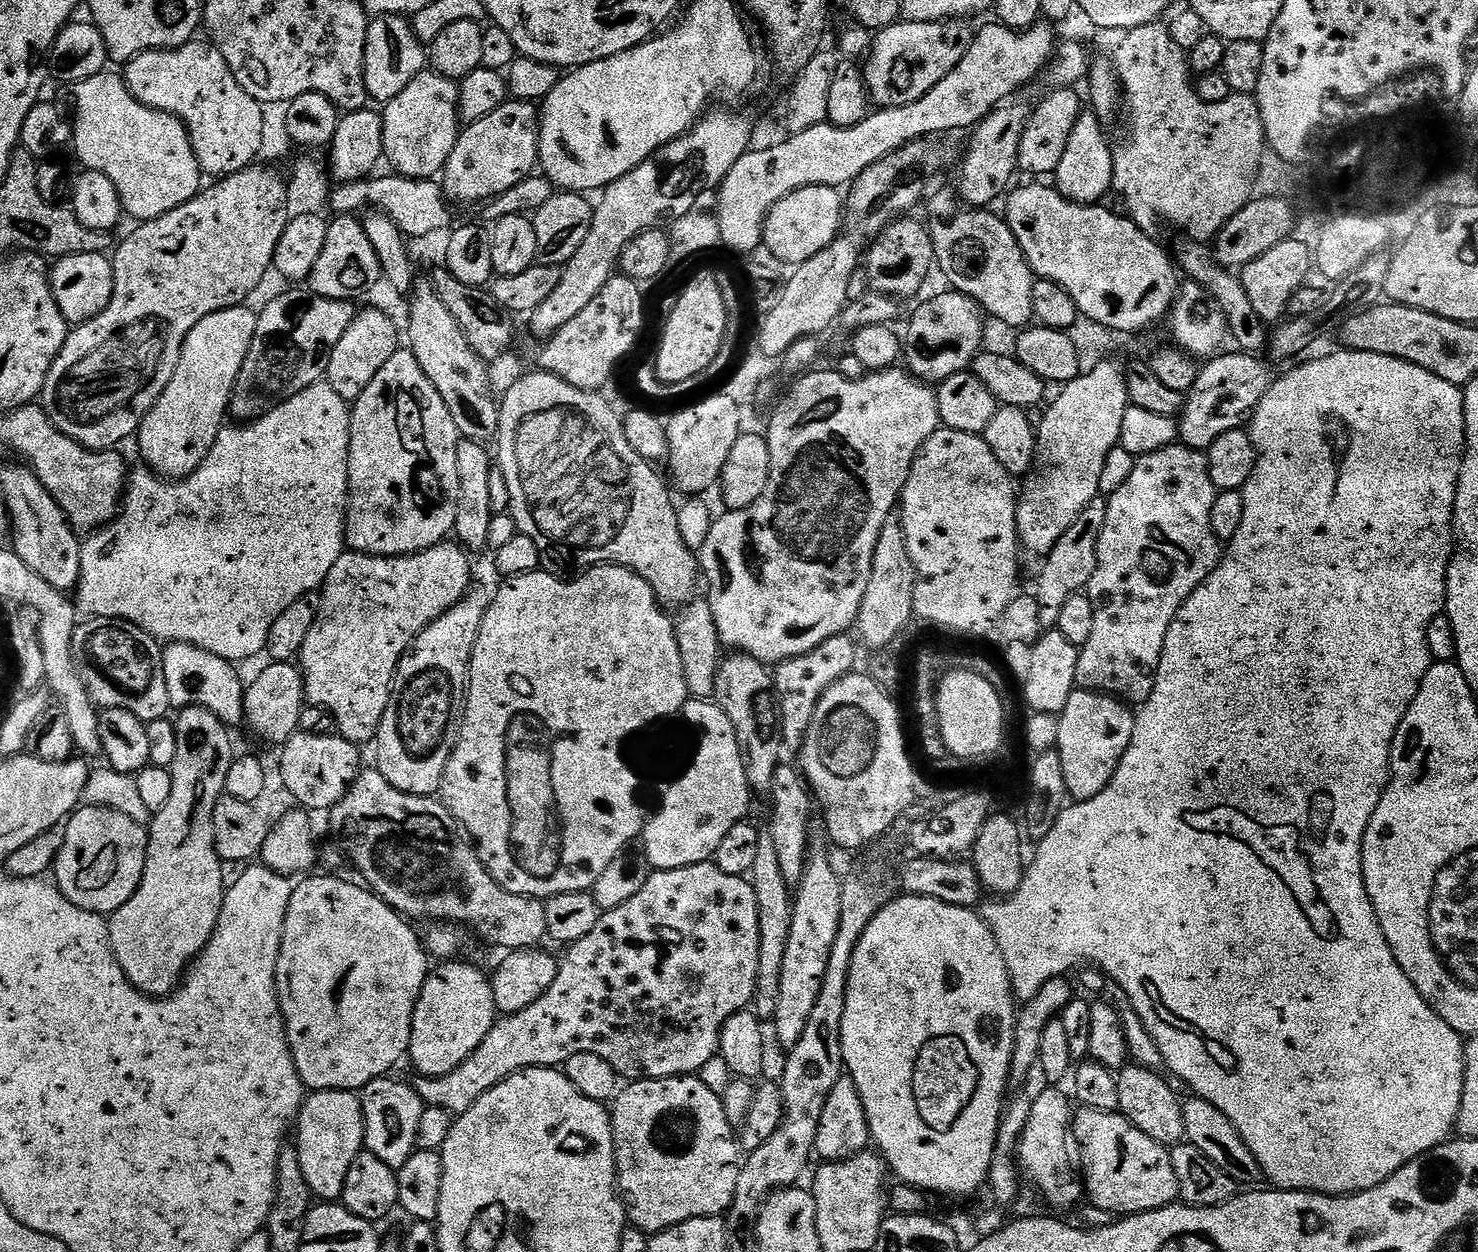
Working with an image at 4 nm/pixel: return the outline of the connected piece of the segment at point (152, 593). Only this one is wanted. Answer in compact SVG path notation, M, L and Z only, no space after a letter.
M321 382L314 386L310 386L306 390L302 390L302 394L298 394L294 398L284 400L276 405L275 408L271 408L265 416L257 418L257 420L244 422L239 426L225 426L218 434L218 438L214 442L210 454L202 462L202 466L198 466L198 470L194 470L194 474L184 477L183 480L169 480L163 476L157 476L156 473L147 466L140 466L140 469L138 469L137 472L135 469L128 477L128 483L124 490L124 499L121 503L120 511L116 514L116 519L91 533L91 535L89 535L80 545L80 582L74 589L74 603L78 609L79 615L84 618L96 618L92 616L101 616L101 621L104 622L123 622L130 624L134 628L142 629L146 634L150 634L158 641L183 642L190 646L196 646L202 650L206 650L210 654L216 654L218 658L222 658L223 660L241 662L240 660L248 660L251 656L258 655L259 652L261 655L268 647L270 626L274 626L274 618L278 618L278 614L282 614L282 610L286 610L286 606L294 606L294 602L311 597L313 593L323 588L326 578L330 574L330 569L334 567L334 562L338 562L340 555L346 551L344 527L348 521L348 455L350 454L351 417L352 413L350 411L349 401L340 397L334 390L334 386L330 386L326 382Z

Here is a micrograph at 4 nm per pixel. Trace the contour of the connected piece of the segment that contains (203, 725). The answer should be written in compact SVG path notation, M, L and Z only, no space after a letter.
M182 708L179 709L177 716L180 717L175 717L174 723L176 733L178 734L178 747L176 748L176 753L174 753L174 762L170 769L174 778L174 787L170 798L166 802L166 806L163 810L153 815L150 821L150 827L147 829L148 849L146 850L146 866L142 870L142 882L138 886L138 890L130 898L130 902L126 902L126 906L122 906L118 911L111 913L107 917L108 946L112 949L112 953L122 970L122 974L126 974L128 981L141 994L144 996L155 996L157 998L170 996L180 987L184 973L200 957L200 952L210 942L210 938L214 934L214 926L218 926L218 914L222 910L222 902L224 901L224 893L226 891L226 879L224 880L225 865L222 863L218 850L214 846L212 823L214 822L214 806L218 806L221 796L225 795L226 774L230 774L230 766L234 759L234 753L232 753L232 736L228 733L231 731L229 725L223 724L218 718L214 718L214 714L210 714L210 710Z

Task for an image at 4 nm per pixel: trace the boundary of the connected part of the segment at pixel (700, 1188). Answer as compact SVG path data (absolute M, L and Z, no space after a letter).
M696 1074L690 1076L667 1076L661 1080L638 1080L619 1089L618 1095L610 1104L612 1133L614 1134L614 1146L616 1147L616 1182L618 1191L624 1201L626 1220L631 1227L638 1228L642 1232L655 1234L657 1232L665 1232L667 1228L673 1228L687 1220L702 1218L703 1216L720 1218L727 1213L734 1198L734 1190L738 1186L742 1152L738 1147L738 1140L734 1135L730 1122L726 1122L726 1110L722 1106L720 1098L721 1093L710 1090L710 1086L703 1084L699 1075Z

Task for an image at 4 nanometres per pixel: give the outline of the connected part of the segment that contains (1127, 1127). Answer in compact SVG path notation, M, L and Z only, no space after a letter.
M1080 1108L1072 1121L1072 1130L1075 1143L1078 1145L1078 1156L1082 1161L1086 1196L1092 1206L1108 1211L1116 1218L1123 1218L1137 1216L1143 1212L1153 1212L1177 1203L1180 1191L1178 1190L1178 1178L1174 1176L1171 1151L1165 1145L1154 1142L1154 1138L1146 1138L1146 1134L1142 1134L1142 1130L1135 1128L1119 1112Z

